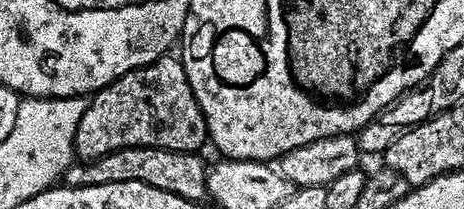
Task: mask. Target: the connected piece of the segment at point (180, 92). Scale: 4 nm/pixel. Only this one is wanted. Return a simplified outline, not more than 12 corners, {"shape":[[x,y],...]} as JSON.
{"shape":[[165,56],[91,95],[74,154],[203,151],[184,64]]}

